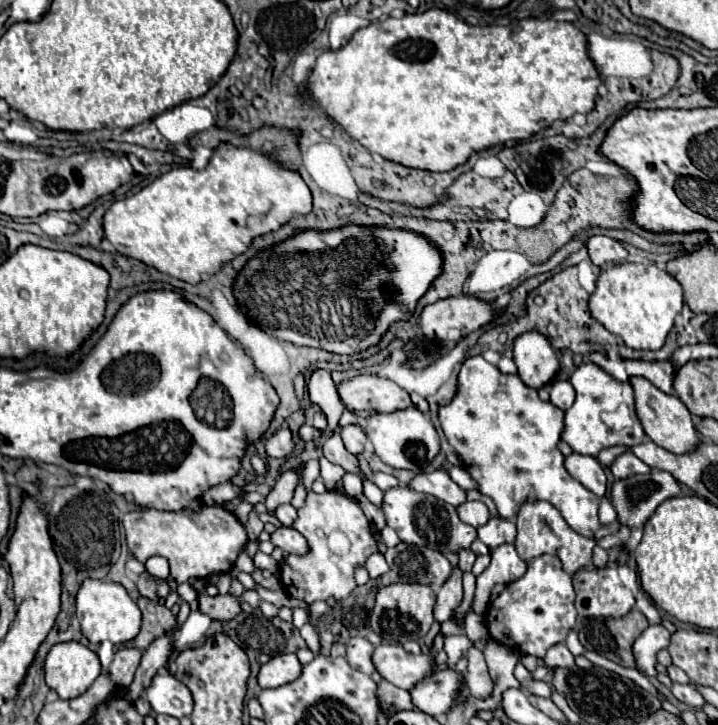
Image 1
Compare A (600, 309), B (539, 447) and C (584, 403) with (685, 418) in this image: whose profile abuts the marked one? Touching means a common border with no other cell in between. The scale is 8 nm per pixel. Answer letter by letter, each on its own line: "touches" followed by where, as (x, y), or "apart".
A: apart
B: apart
C: touches (635, 410)

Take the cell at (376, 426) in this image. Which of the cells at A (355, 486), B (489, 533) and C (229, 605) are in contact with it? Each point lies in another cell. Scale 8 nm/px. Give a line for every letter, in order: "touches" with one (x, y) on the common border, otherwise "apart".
A: apart
B: apart
C: apart

